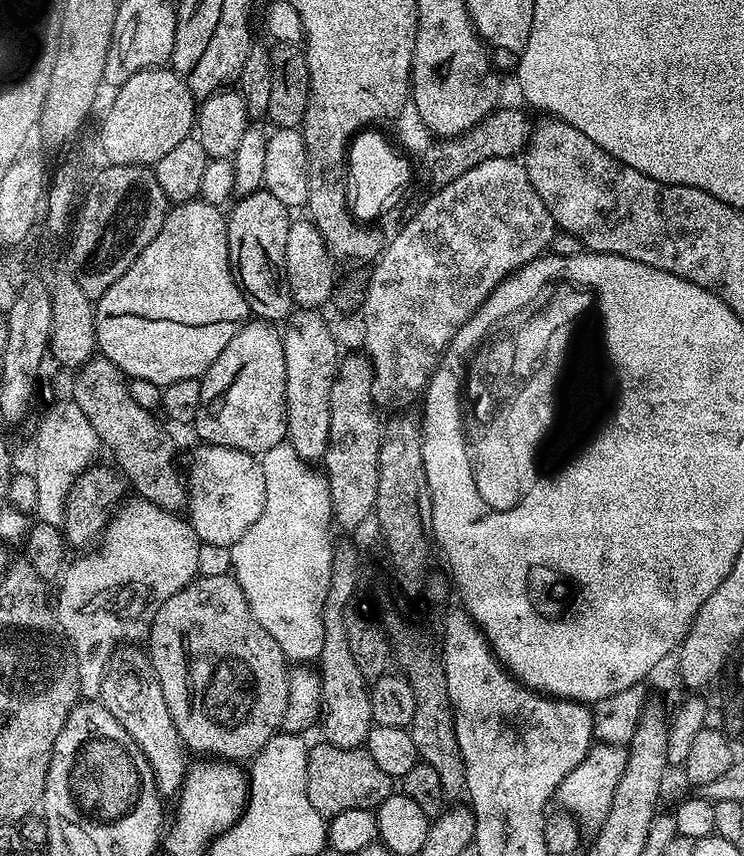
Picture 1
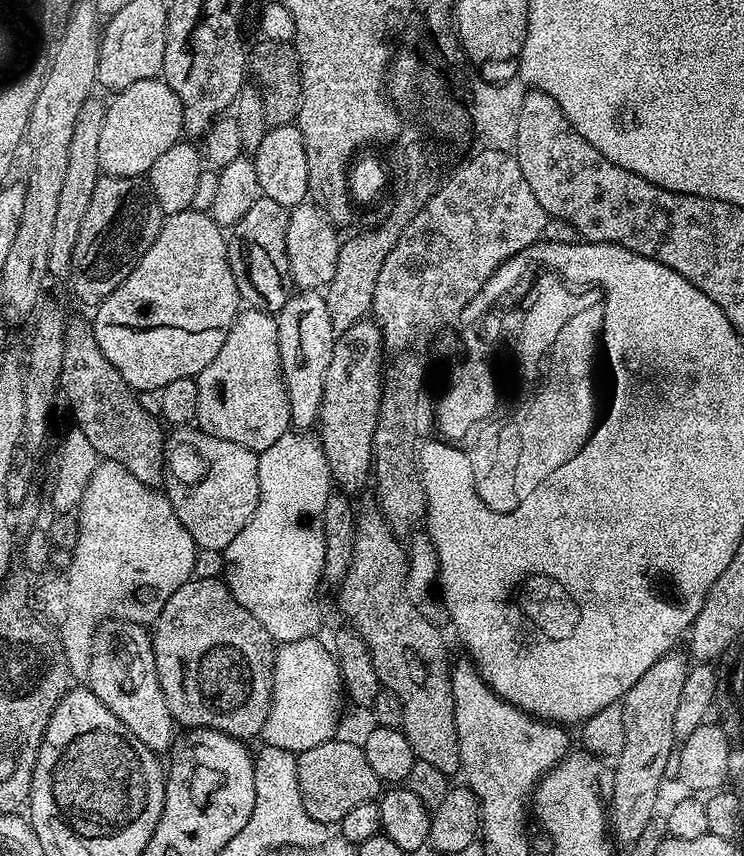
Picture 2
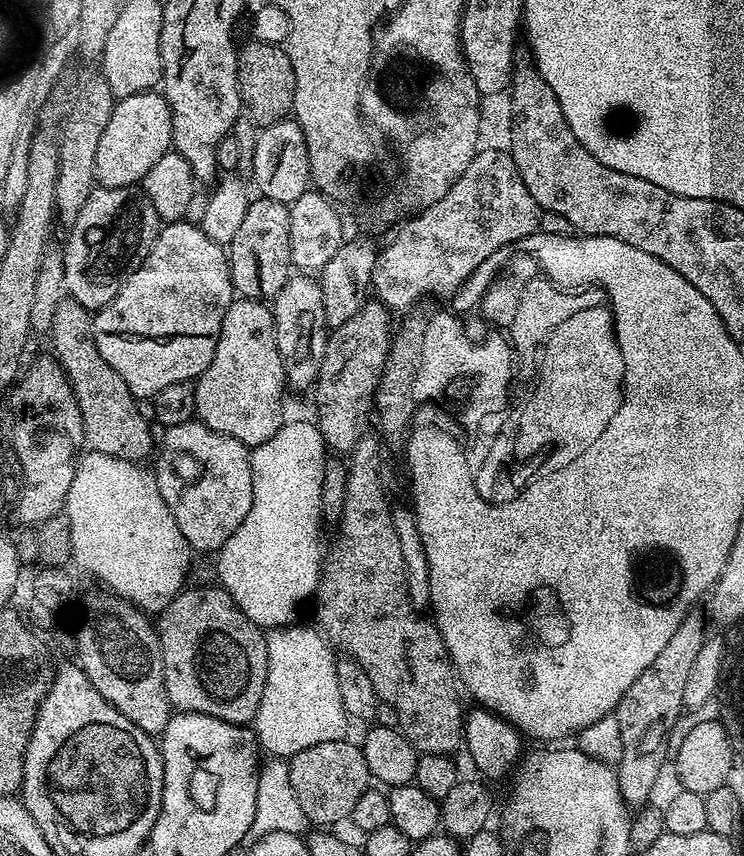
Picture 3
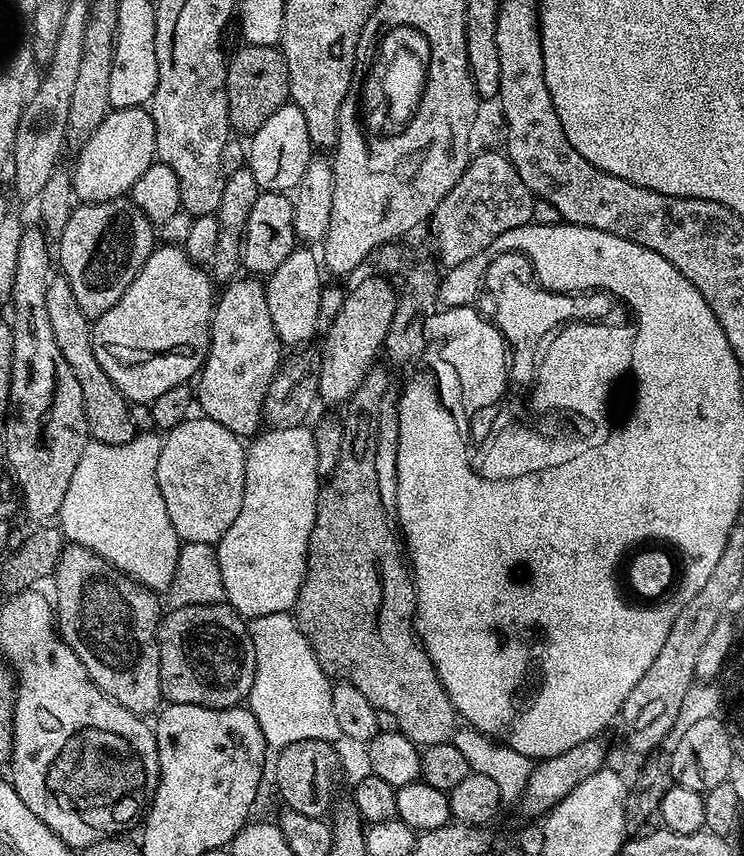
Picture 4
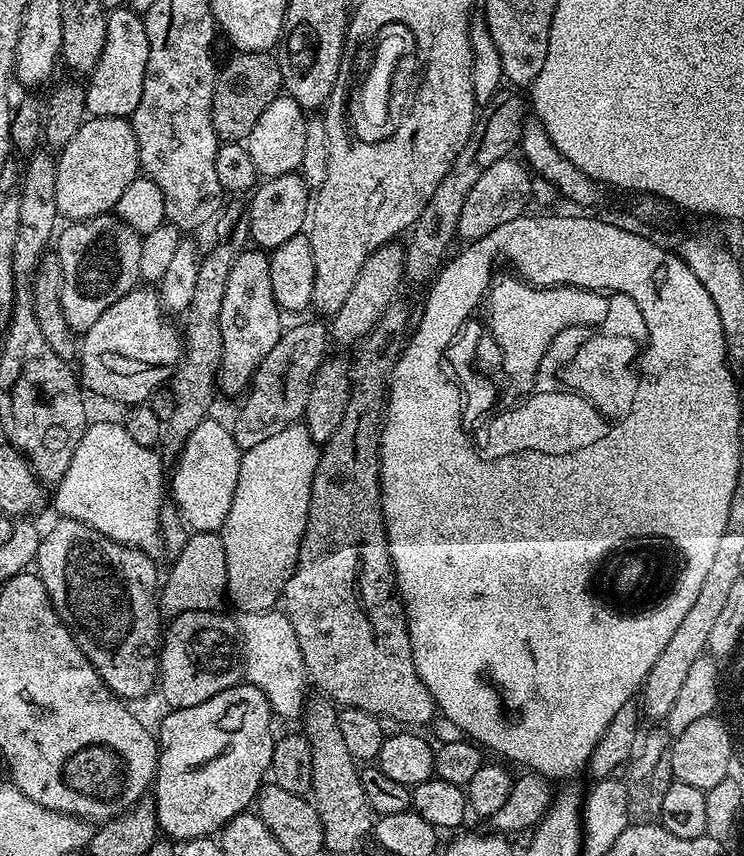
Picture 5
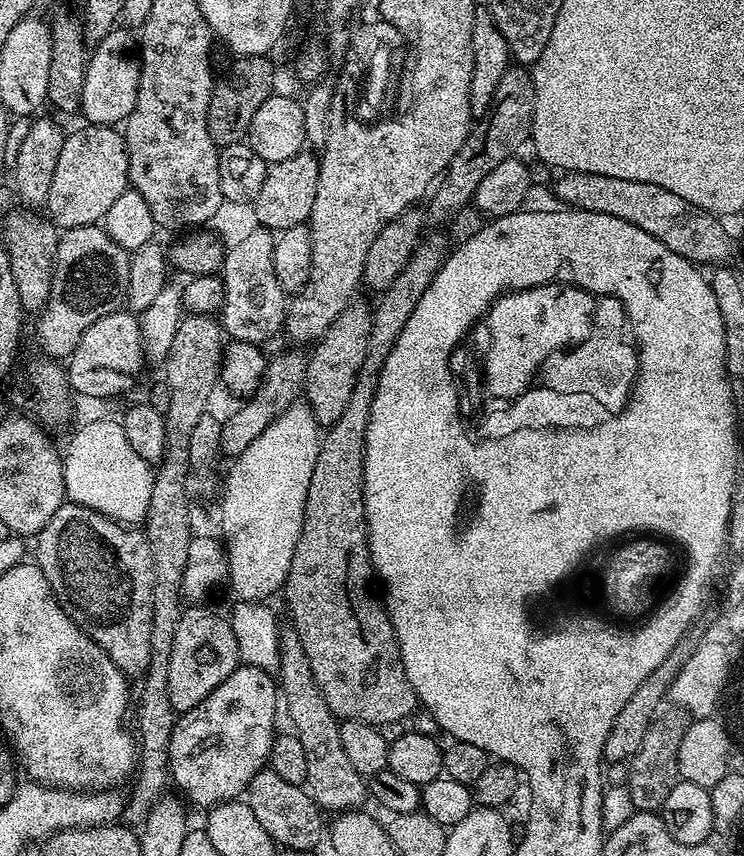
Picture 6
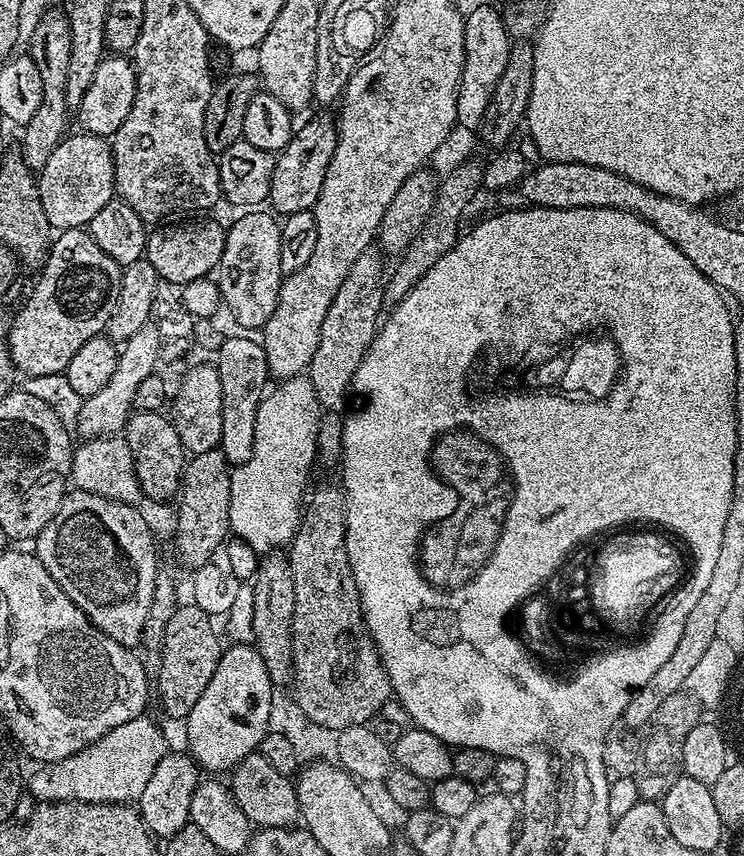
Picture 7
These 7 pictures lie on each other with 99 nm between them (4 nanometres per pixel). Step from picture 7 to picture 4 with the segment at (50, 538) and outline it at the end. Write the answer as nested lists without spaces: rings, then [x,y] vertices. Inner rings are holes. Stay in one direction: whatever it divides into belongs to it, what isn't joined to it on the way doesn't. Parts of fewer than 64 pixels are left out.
[[[69,543],[62,548],[54,571],[55,580],[54,619],[58,625],[60,639],[70,646],[70,650],[74,650],[74,654],[78,654],[82,666],[86,666],[86,674],[90,674],[94,683],[111,700],[126,706],[126,710],[130,710],[135,716],[151,717],[162,704],[160,643],[156,641],[156,629],[162,619],[161,597],[125,572],[119,572],[109,560],[94,554],[94,550],[81,544]]]

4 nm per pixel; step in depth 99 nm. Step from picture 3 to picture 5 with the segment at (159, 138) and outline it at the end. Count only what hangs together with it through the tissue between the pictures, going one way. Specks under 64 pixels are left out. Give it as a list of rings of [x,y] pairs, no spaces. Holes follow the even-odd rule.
[[[93,116],[58,152],[56,159],[56,210],[69,221],[102,216],[115,209],[122,190],[138,175],[138,146],[131,123],[119,116]]]

